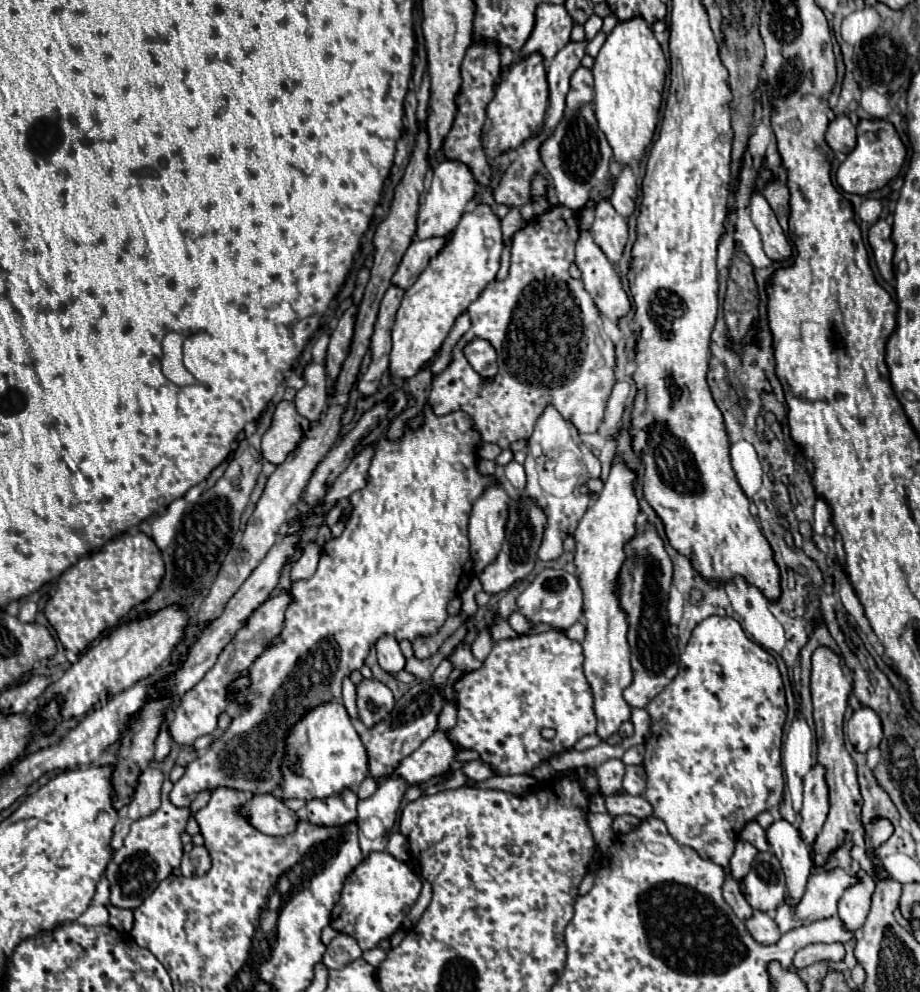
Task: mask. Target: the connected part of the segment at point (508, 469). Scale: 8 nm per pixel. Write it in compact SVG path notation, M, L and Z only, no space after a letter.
M511 461L509 465L505 465L505 477L511 481L511 485L519 491L525 489L525 471L523 465L519 465L517 461Z

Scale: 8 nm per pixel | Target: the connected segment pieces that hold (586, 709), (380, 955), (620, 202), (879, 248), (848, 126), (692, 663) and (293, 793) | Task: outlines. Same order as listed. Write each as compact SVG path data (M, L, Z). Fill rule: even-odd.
M545 631L539 635L519 635L497 643L487 655L483 669L463 675L461 683L455 683L457 691L457 725L449 731L453 741L463 749L479 751L481 759L489 763L497 775L523 775L535 765L549 759L553 753L571 749L583 735L595 733L597 719L593 711L593 695L583 675L583 649L577 641L559 631ZM543 727L555 729L555 739L545 741L541 737Z
M369 949L369 951L363 953L363 959L365 959L369 965L373 965L373 967L379 967L385 957L387 957L387 953L385 953L383 949Z
M629 165L621 167L621 173L613 185L613 193L611 193L611 205L615 207L615 211L623 217L629 217L635 209L635 199L637 199L637 179L631 171Z
M879 219L869 229L869 245L873 249L873 257L877 263L877 269L885 281L893 281L893 241L891 241L891 225L885 219Z
M839 115L829 123L825 139L835 153L849 155L855 147L855 125L849 121L847 115Z
M709 617L693 629L693 635L685 647L685 655L681 655L677 677L653 699L653 703L649 703L647 711L651 715L653 725L651 725L651 735L645 741L643 767L647 771L645 799L653 805L653 815L659 817L667 825L669 833L681 845L693 847L701 857L705 857L717 865L727 865L733 855L735 839L737 839L739 831L743 829L743 825L753 821L761 811L769 811L769 809L777 807L783 799L783 785L785 783L783 783L783 769L781 769L781 735L783 735L783 723L785 723L785 715L787 715L787 703L785 703L783 681L781 681L781 675L779 675L779 669L777 669L773 655L769 655L761 645L753 643L735 619Z
M341 703L319 707L293 727L293 735L289 735L289 759L285 759L281 771L285 771L285 799L299 797L311 801L315 797L341 795L345 789L357 793L359 785L369 775L369 757Z

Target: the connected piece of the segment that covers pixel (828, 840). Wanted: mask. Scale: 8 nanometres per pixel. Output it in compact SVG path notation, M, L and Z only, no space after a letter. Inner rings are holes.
M819 647L813 657L811 667L811 695L813 695L813 719L815 719L815 735L817 735L817 747L819 747L819 763L827 769L827 783L829 783L829 797L831 797L831 809L829 817L823 825L823 831L815 839L815 863L823 865L825 859L833 849L837 849L845 839L851 839L853 833L861 827L861 793L857 783L857 765L851 759L851 755L845 749L845 737L843 737L843 715L847 711L847 697L853 689L851 679L845 679L841 671L841 659L839 655L829 647Z

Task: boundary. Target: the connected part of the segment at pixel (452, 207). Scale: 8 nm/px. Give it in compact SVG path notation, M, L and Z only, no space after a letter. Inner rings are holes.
M451 159L441 161L431 173L427 197L425 197L423 205L419 207L421 213L417 219L417 237L427 239L427 237L435 237L435 235L447 235L449 231L453 231L457 227L461 215L463 215L465 205L473 199L475 187L477 187L475 177L465 163L451 161Z

